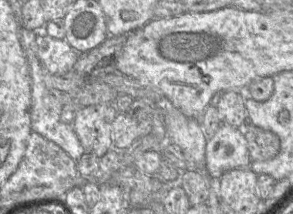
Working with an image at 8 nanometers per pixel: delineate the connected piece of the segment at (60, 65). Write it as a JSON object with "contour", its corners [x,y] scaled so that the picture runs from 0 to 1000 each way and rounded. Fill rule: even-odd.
{"contour":[[[126,168],[126,257],[154,341],[212,350],[249,327],[266,280],[259,243],[222,187]]]}

